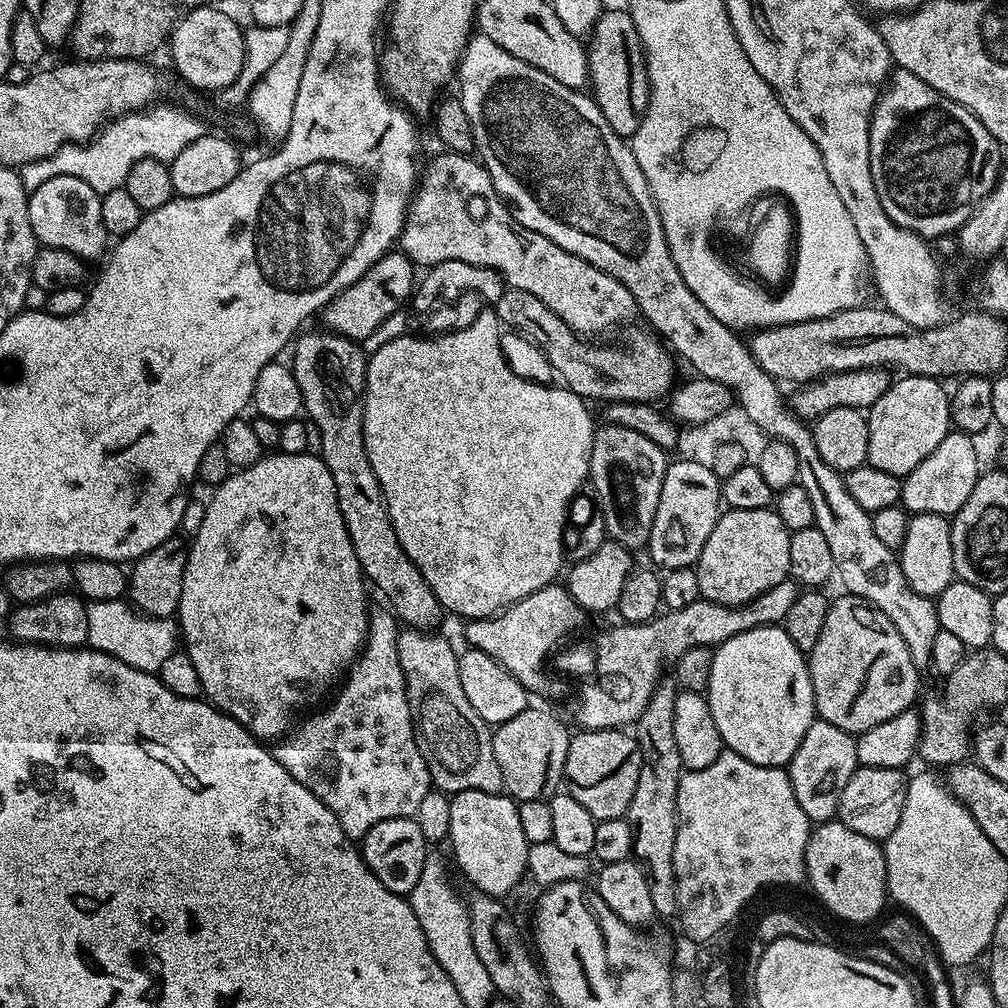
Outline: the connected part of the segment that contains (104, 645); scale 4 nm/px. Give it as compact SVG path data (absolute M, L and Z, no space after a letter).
M127 599L94 600L88 604L87 647L110 654L143 672L159 673L162 662L178 651L182 633L175 619L146 616Z

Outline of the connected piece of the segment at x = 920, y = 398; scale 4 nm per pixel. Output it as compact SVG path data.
M907 374L893 379L887 390L867 409L868 443L867 467L886 470L901 478L909 476L946 438L952 423L952 405L949 393L935 376L910 376Z

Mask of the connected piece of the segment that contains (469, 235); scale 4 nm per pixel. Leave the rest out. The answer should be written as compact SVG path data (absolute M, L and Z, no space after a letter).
M451 150L441 153L441 156L433 158L425 176L423 173L416 194L408 206L404 228L400 231L399 251L413 264L431 266L442 262L470 262L470 266L486 266L499 274L508 288L526 290L526 294L534 294L534 298L546 302L546 306L550 306L550 310L558 314L558 318L562 318L566 326L585 338L603 337L600 336L603 332L620 328L632 319L637 319L638 309L634 294L630 294L630 290L626 290L620 280L590 266L590 262L562 250L562 246L550 242L550 238L534 234L534 230L526 230L526 226L516 220L511 207L494 190L494 182L479 159Z

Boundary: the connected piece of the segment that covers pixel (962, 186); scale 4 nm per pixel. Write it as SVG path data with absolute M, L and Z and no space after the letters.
M909 72L891 73L886 91L872 111L870 172L874 174L874 190L878 190L878 198L882 198L882 206L895 224L925 238L955 233L972 217L1000 176L1000 151L1000 141L993 138L966 106L958 106L958 102L938 94L938 90Z

